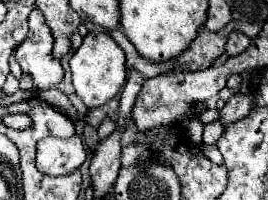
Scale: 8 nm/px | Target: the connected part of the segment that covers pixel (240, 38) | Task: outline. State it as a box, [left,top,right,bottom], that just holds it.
[226,32,250,56]

